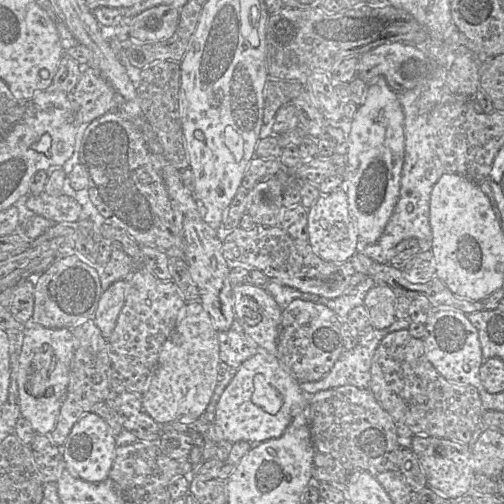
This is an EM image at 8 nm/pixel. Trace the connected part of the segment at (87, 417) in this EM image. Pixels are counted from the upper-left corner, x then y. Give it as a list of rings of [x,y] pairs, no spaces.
[[[95,413],[84,414],[73,426],[61,446],[66,468],[76,477],[91,483],[99,483],[109,477],[116,455],[116,436],[105,419]]]

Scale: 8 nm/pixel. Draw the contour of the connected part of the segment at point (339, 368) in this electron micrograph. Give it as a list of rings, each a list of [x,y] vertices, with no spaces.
[[[396,319],[388,328],[374,329],[360,337],[354,348],[342,351],[331,370],[323,378],[318,381],[301,382],[300,388],[307,395],[345,385],[369,389],[372,358],[379,343],[391,332],[408,329],[410,323],[410,319]]]

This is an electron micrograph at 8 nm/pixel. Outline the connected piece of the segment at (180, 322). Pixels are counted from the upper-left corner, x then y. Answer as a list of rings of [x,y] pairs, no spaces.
[[[186,302],[179,311],[176,325],[163,344],[156,369],[149,381],[146,392],[141,396],[143,411],[158,424],[174,421],[194,421],[204,413],[218,382],[217,368],[219,342],[211,317],[199,302]]]

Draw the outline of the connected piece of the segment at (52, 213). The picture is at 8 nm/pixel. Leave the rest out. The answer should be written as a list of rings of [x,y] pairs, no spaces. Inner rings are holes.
[[[28,195],[26,207],[35,215],[42,216],[54,223],[74,223],[80,220],[82,206],[72,197]]]

